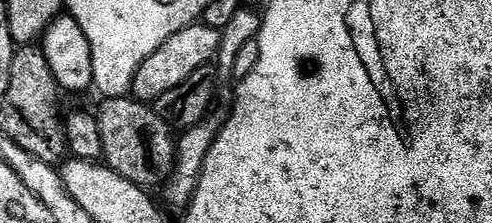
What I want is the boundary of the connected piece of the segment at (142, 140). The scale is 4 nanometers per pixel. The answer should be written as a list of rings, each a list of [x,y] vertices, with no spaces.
[[[132,96],[124,98],[106,98],[100,103],[101,111],[95,117],[99,124],[99,136],[103,140],[103,162],[119,176],[131,180],[142,188],[153,188],[157,181],[170,173],[175,157],[175,138],[171,128],[153,111],[152,105],[138,102]]]

